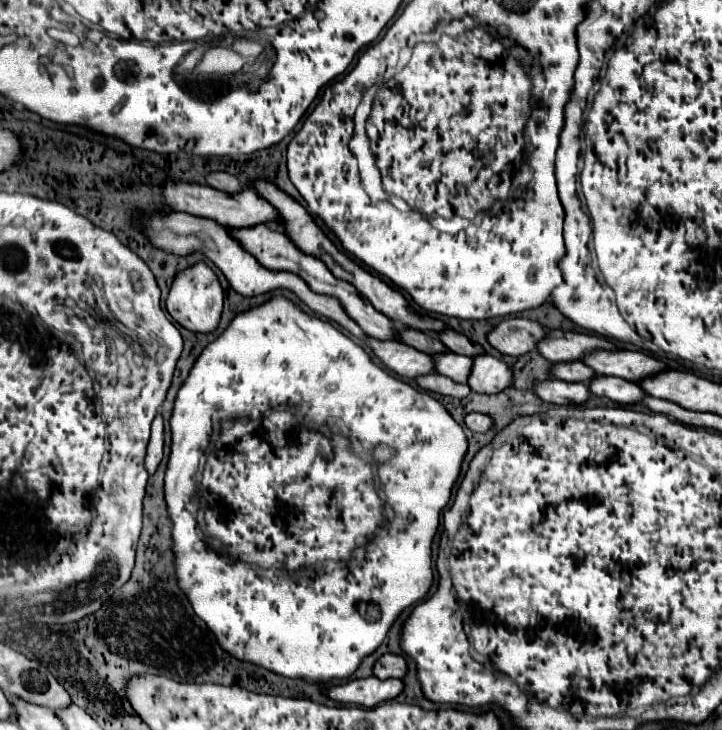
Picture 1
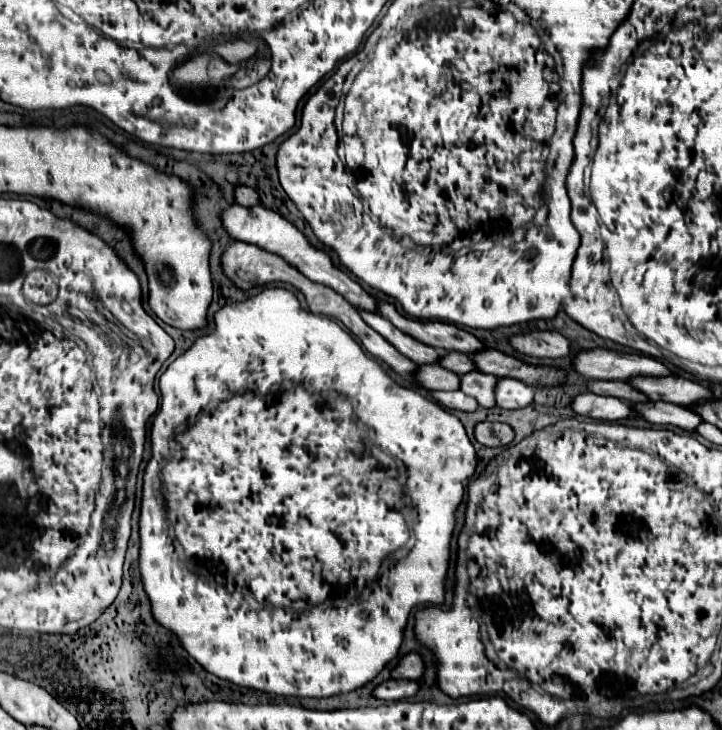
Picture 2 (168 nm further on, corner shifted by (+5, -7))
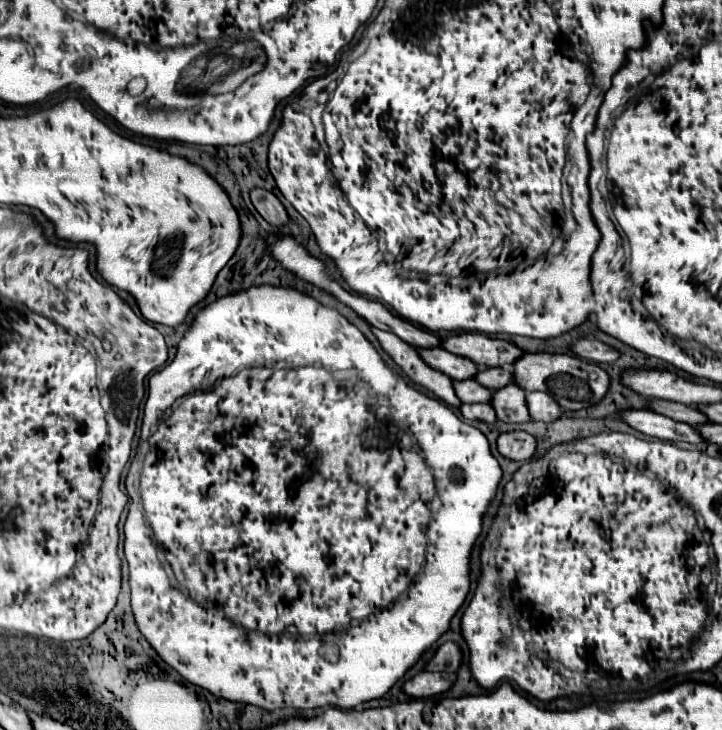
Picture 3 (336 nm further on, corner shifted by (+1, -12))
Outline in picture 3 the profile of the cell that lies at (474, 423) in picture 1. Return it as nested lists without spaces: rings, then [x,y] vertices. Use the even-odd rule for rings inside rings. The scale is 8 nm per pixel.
[[[505,432],[497,438],[497,450],[509,460],[529,460],[537,450],[537,440],[527,432]]]

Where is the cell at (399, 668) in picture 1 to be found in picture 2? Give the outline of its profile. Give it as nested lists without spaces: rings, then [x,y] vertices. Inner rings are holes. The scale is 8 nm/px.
[[[409,653],[405,655],[397,665],[395,669],[391,671],[391,677],[395,679],[409,679],[409,681],[417,681],[423,673],[423,661],[417,653]]]

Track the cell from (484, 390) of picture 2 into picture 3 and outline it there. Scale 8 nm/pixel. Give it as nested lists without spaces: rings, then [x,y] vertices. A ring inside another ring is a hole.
[[[507,386],[501,390],[495,390],[495,400],[491,402],[497,418],[501,422],[529,422],[529,410],[527,410],[527,390],[521,386]]]

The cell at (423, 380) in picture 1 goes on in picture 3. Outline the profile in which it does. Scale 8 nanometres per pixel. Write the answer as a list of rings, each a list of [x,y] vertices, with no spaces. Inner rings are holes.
[[[461,404],[461,414],[465,420],[479,420],[479,422],[497,422],[495,410],[491,404]]]

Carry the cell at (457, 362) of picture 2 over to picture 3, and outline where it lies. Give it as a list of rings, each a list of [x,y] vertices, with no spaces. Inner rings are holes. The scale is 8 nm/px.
[[[503,366],[503,368],[483,368],[479,372],[479,376],[475,376],[475,380],[491,390],[499,390],[505,388],[509,384],[515,384],[515,374],[511,366]]]

